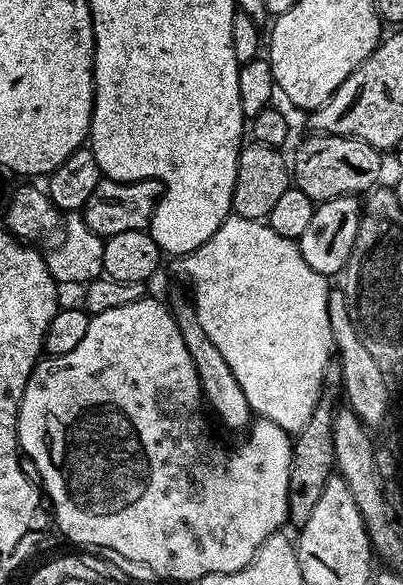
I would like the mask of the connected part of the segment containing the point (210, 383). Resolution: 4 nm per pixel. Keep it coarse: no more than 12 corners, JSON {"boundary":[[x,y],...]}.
{"boundary":[[192,298],[169,308],[206,404],[229,428],[253,417],[245,391],[197,319]]}

